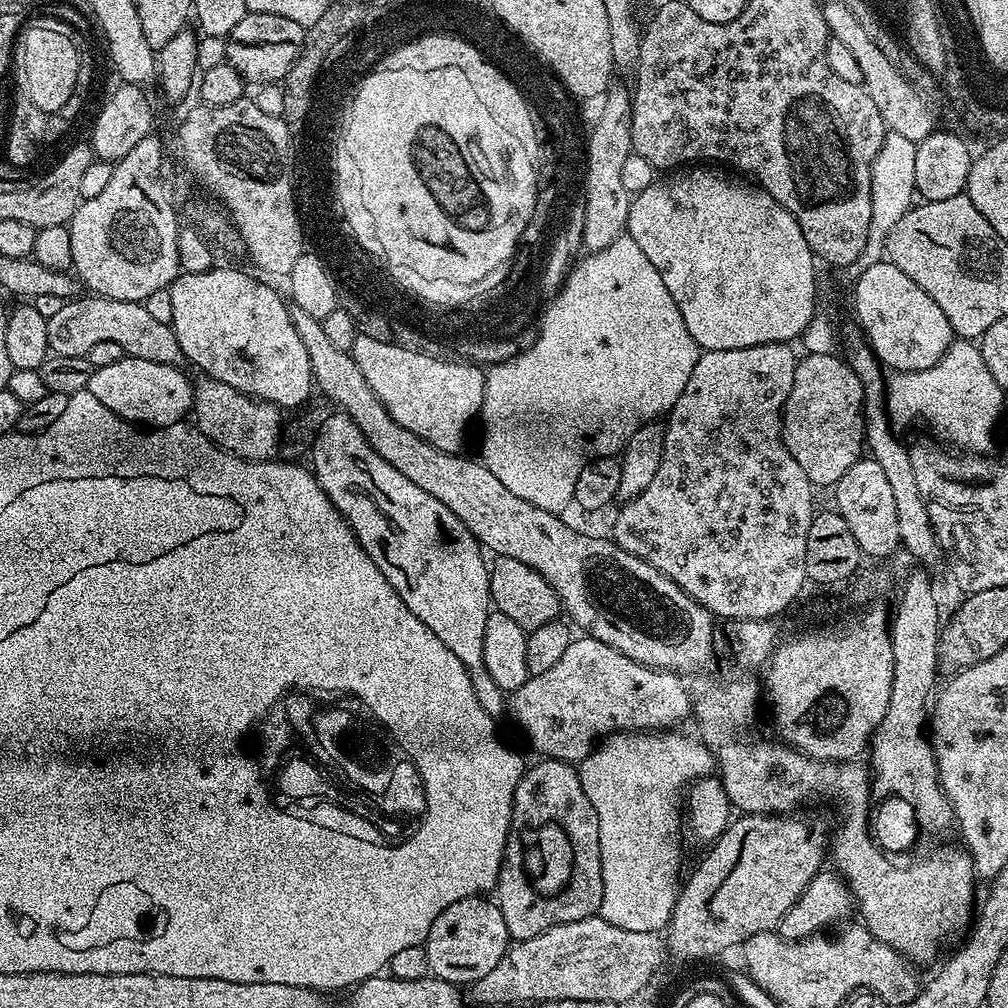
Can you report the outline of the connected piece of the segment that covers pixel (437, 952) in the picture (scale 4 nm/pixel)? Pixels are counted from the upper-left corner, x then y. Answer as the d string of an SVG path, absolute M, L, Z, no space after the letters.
M483 895L467 896L458 902L450 902L450 906L434 918L430 934L422 946L430 962L431 975L457 986L467 986L490 974L490 970L494 970L507 954L510 937L506 918L502 918L502 910L495 899Z

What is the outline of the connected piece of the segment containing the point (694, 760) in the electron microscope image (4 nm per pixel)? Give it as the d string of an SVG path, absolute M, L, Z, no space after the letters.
M657 730L655 732L613 732L611 736L599 741L596 747L586 759L579 761L578 775L582 782L582 790L586 790L586 798L590 798L590 806L594 806L594 814L598 814L598 842L600 843L600 865L602 866L602 902L600 903L599 915L606 921L610 922L610 926L622 926L622 930L638 930L639 932L660 932L667 929L671 922L672 911L675 908L678 889L682 884L682 876L680 872L680 824L682 828L682 805L686 800L686 789L695 784L697 780L703 780L705 776L713 775L714 761L712 751L707 748L704 741L697 738L695 735L683 736L680 730Z

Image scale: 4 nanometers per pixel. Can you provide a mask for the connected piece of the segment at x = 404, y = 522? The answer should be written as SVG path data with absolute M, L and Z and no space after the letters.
M336 410L318 430L310 453L310 471L330 502L348 521L362 550L386 574L386 582L398 590L414 618L422 618L443 644L454 650L472 675L474 698L493 718L506 712L506 693L490 678L484 665L482 638L490 611L489 561L474 534L438 498L414 486L406 474L398 474L366 442L362 430Z

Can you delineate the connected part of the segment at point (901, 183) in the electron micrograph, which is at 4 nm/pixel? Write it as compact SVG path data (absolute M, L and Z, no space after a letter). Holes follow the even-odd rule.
M887 131L878 155L871 168L871 214L870 229L866 245L857 260L859 269L866 269L883 261L890 230L898 224L902 214L908 212L916 196L915 155L917 143L905 138L902 134ZM912 198L914 199L912 200Z

